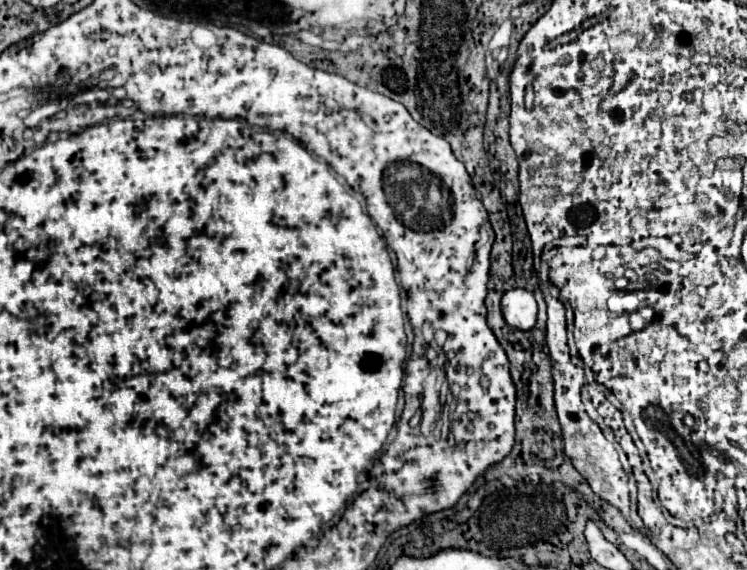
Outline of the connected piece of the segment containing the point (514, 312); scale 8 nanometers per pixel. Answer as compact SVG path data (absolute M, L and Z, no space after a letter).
M510 289L502 297L502 315L514 329L528 331L536 325L536 299L528 289Z

